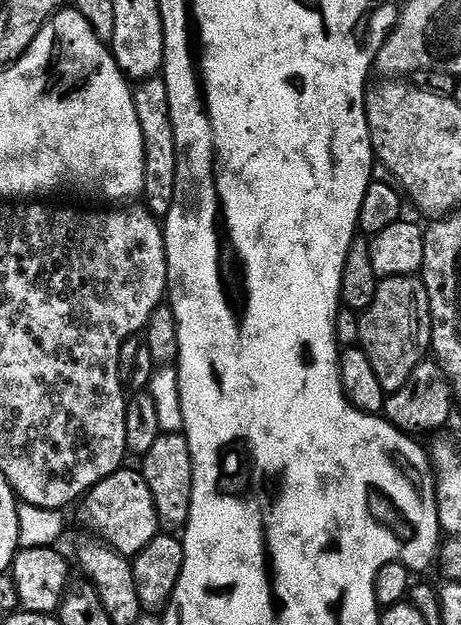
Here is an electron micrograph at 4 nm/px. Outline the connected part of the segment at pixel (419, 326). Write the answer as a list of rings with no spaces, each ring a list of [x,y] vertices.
[[[418,275],[385,278],[379,284],[372,307],[361,317],[360,347],[368,355],[386,393],[396,394],[413,380],[434,343],[434,312],[425,280]]]

